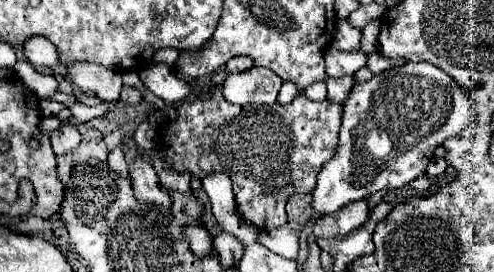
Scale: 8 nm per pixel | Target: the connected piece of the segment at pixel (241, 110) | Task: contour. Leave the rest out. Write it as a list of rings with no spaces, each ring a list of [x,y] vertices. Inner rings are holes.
[[[343,76],[343,78],[327,78],[327,100],[323,102],[311,102],[305,94],[297,94],[295,100],[283,108],[279,104],[271,106],[235,106],[225,102],[221,96],[221,88],[213,86],[209,98],[197,98],[197,100],[185,100],[179,110],[177,110],[177,120],[165,124],[165,128],[159,134],[159,142],[163,146],[163,140],[169,148],[167,152],[167,162],[173,164],[179,172],[189,170],[193,176],[205,178],[213,172],[225,172],[233,180],[233,192],[235,192],[235,202],[239,214],[259,226],[261,230],[273,230],[279,228],[287,222],[285,214],[285,202],[289,200],[291,194],[295,192],[313,192],[315,180],[319,170],[323,168],[325,162],[329,162],[335,154],[335,146],[339,140],[339,126],[341,126],[341,114],[343,114],[343,102],[347,100],[347,94],[351,92],[351,86],[355,84],[353,76]],[[265,188],[281,188],[279,194],[275,190],[269,190],[271,194],[265,194]]]

